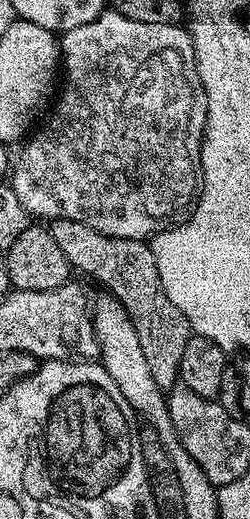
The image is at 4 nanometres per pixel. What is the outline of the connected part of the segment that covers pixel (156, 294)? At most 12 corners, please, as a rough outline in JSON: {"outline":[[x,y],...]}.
{"outline":[[67,217],[49,222],[71,266],[95,277],[136,327],[164,391],[192,330],[149,244]]}

